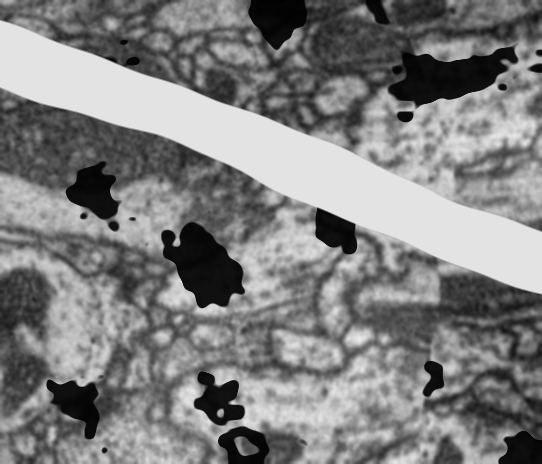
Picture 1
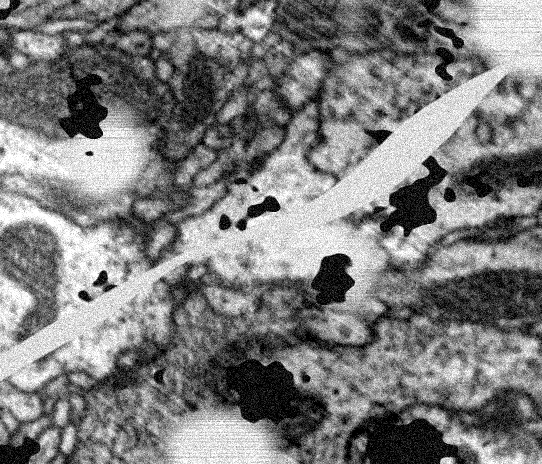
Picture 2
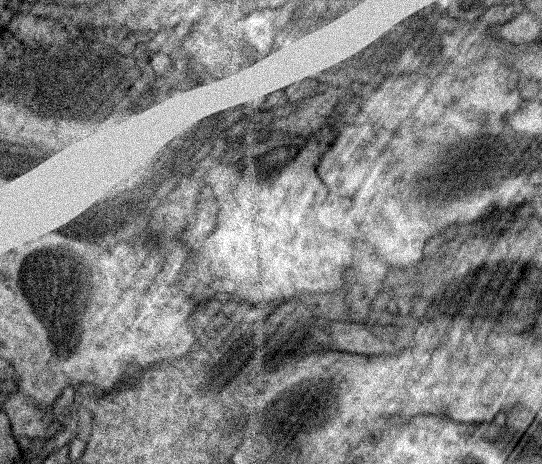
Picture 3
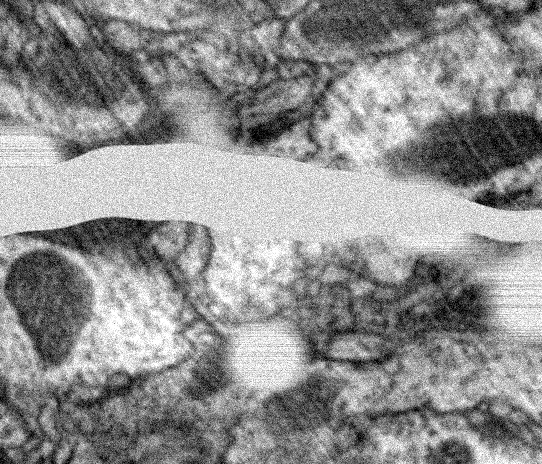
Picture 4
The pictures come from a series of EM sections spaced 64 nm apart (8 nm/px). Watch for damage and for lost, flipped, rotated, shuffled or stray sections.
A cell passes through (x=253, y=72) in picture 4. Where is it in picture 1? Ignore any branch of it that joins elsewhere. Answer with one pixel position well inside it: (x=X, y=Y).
(x=241, y=55)

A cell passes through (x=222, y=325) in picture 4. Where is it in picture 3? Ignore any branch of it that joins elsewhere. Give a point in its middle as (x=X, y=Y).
(x=235, y=311)

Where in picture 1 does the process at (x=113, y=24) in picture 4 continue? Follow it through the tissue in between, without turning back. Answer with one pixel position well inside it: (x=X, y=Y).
(x=160, y=41)

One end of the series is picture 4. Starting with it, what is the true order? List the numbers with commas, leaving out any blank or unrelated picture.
4, 3, 2, 1

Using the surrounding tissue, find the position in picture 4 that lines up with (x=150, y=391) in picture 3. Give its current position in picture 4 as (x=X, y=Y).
(x=139, y=397)

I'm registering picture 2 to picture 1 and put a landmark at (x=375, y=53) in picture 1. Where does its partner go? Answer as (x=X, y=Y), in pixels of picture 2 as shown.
(x=351, y=31)

